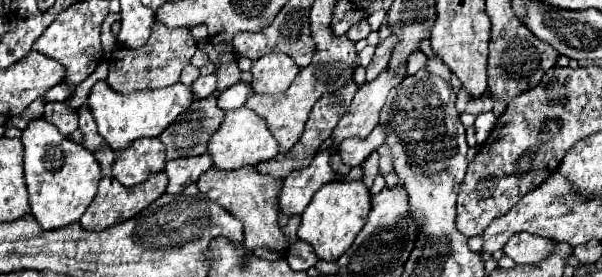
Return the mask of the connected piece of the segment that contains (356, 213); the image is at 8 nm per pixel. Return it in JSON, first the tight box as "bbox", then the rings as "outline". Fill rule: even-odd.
{"bbox":[297,181,371,261],"outline":[[[331,181],[313,195],[311,203],[303,211],[297,237],[301,241],[311,243],[319,259],[335,261],[351,247],[353,239],[363,229],[369,209],[371,209],[371,197],[363,181]]]}

